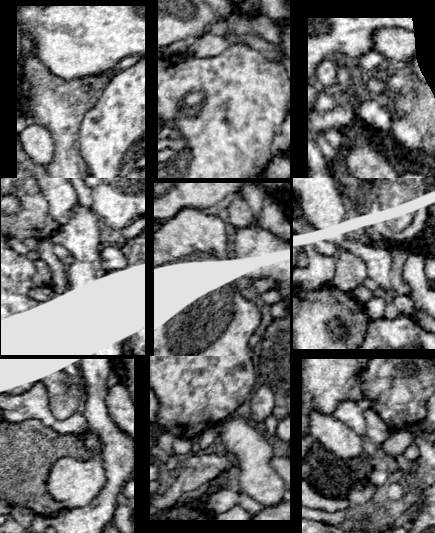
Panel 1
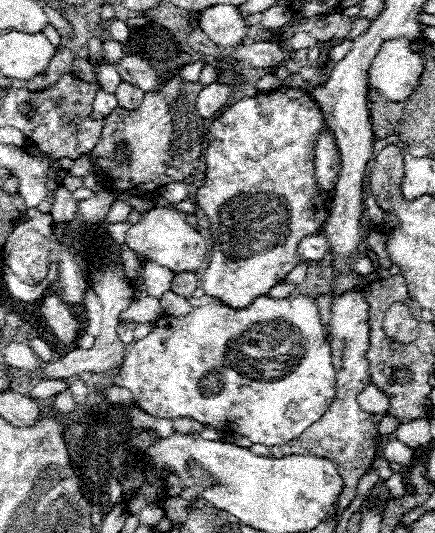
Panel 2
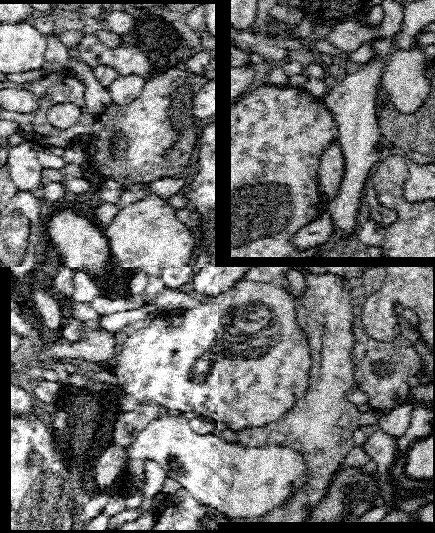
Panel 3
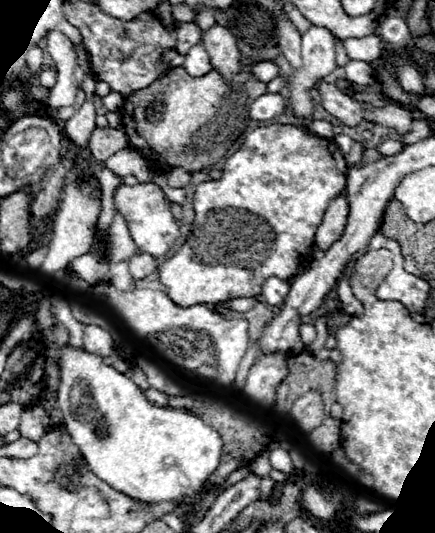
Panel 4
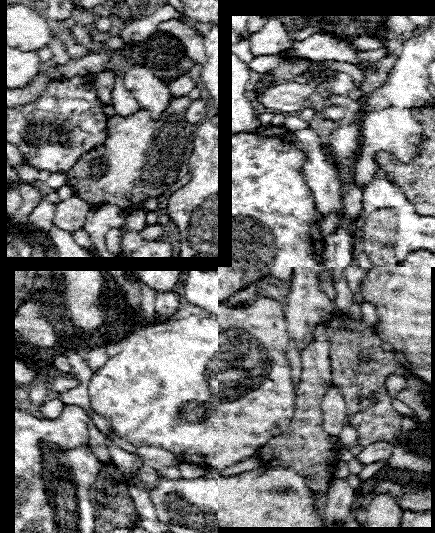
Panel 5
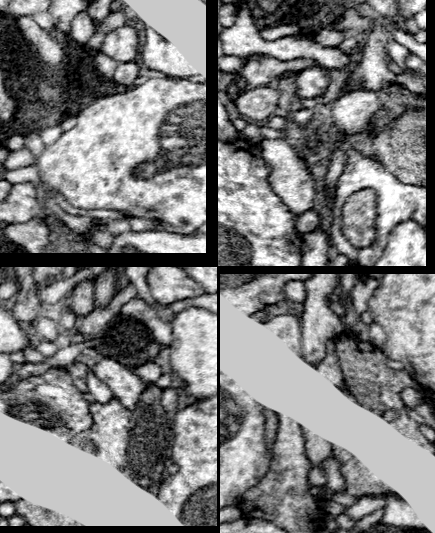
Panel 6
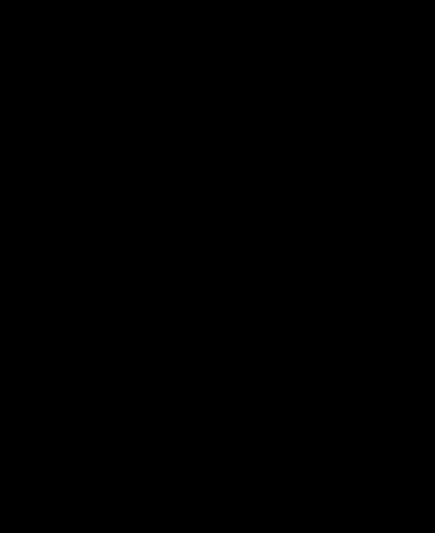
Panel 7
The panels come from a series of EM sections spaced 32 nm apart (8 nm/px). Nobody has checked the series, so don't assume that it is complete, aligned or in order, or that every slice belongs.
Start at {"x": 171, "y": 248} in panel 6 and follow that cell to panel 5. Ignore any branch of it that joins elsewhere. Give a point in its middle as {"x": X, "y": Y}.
{"x": 260, "y": 514}

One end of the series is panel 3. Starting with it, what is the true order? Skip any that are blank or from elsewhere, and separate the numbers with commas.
3, 2, 4, 1, 5, 6

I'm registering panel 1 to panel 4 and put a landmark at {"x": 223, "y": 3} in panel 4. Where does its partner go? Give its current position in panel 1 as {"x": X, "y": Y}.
{"x": 374, "y": 475}

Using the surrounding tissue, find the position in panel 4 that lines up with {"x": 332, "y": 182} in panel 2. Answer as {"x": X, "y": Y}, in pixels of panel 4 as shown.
{"x": 323, "y": 247}

